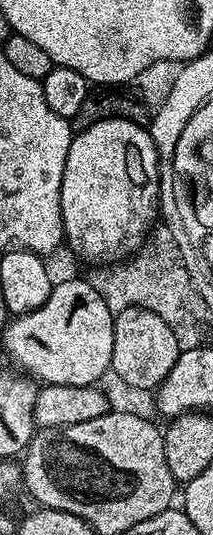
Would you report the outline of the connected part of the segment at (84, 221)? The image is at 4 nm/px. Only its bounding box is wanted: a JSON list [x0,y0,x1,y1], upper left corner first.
[60,118,156,256]

